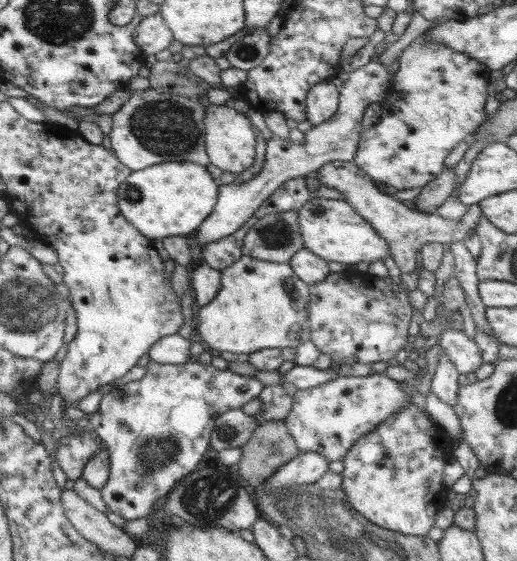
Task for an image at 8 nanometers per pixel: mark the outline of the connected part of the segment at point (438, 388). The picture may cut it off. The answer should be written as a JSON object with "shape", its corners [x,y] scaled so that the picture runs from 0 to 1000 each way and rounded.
{"shape":[[[855,620],[841,668],[834,677],[834,697],[838,697],[853,715],[872,722],[876,727],[880,727],[880,718],[884,718],[884,693],[890,690],[888,683],[884,683],[888,668],[880,651],[872,645],[872,640],[868,640],[868,633],[861,629],[861,622]]]}

